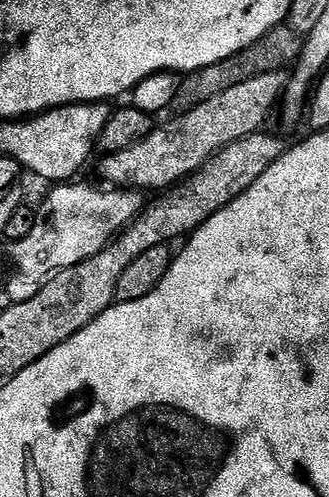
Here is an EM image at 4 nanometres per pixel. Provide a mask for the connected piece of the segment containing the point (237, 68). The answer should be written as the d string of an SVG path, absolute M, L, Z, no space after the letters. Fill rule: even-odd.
M286 25L273 28L265 37L261 37L253 45L241 49L233 57L225 61L217 61L217 65L209 65L203 71L192 71L180 82L177 97L173 97L170 110L175 115L183 115L187 111L197 109L209 97L217 97L225 93L225 89L233 89L241 81L249 81L258 75L275 75L279 70L290 68L301 54L301 36Z

